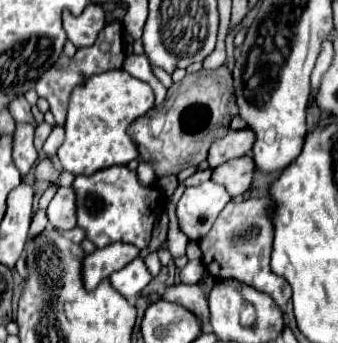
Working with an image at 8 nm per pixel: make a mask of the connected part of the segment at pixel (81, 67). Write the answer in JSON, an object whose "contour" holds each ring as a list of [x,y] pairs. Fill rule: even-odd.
{"contour":[[[115,20],[111,24],[107,24],[97,42],[89,48],[79,48],[77,54],[73,58],[67,58],[67,56],[61,56],[53,66],[51,70],[47,70],[41,80],[37,82],[37,94],[41,98],[47,98],[49,106],[51,106],[51,112],[55,116],[55,122],[57,126],[63,126],[65,124],[65,118],[67,118],[67,106],[69,106],[69,96],[73,92],[73,88],[81,86],[87,78],[91,78],[93,74],[101,74],[101,72],[107,72],[107,70],[119,70],[125,62],[125,44],[123,44],[123,24],[121,20]]]}

